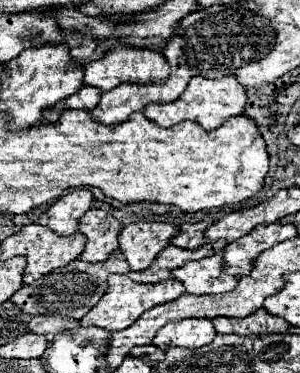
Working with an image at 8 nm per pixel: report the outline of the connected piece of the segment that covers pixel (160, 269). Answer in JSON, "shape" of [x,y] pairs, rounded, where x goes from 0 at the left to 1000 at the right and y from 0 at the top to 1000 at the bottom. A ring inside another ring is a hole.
{"shape":[[[710,646],[710,651],[683,651],[663,668],[603,668],[583,657],[563,657],[537,673],[537,684],[510,700],[510,710],[483,727],[430,727],[423,737],[457,753],[457,759],[530,759],[550,753],[557,743],[570,743],[570,727],[603,716],[623,700],[643,694],[677,694],[697,684],[717,684],[730,673],[743,673],[757,657],[757,646]]]}

